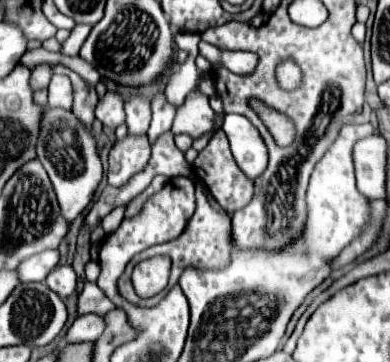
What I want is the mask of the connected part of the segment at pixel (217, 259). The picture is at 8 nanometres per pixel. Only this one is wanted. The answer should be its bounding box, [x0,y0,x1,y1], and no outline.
[120,181,230,307]

